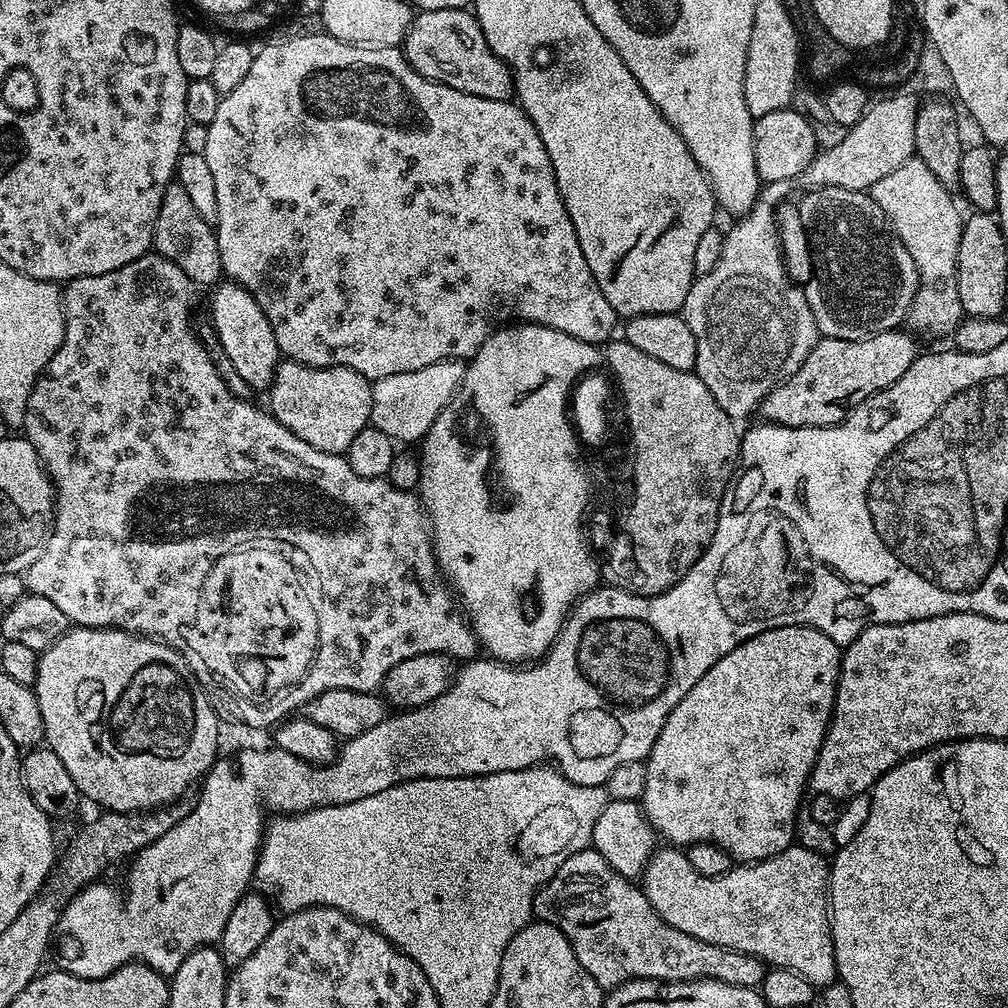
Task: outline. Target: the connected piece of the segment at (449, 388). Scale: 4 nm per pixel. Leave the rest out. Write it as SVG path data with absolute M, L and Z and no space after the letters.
M447 360L432 363L422 370L390 374L373 381L371 394L371 418L369 423L395 441L421 441L434 418L452 400L462 377L465 365L461 361Z

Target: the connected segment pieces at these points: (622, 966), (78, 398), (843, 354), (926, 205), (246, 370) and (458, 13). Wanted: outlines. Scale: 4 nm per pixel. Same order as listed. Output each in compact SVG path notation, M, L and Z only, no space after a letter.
M589 846L578 854L570 854L566 862L558 866L554 878L538 889L532 903L532 915L539 923L553 924L566 934L574 954L578 954L578 962L586 966L586 974L590 974L590 978L605 990L617 988L628 980L717 980L730 982L730 986L759 989L766 971L763 960L733 948L690 938L690 934L682 934L682 930L674 930L674 926L667 924L650 906L643 887L636 885L635 888L632 884L635 883L629 877L615 872L610 862Z
M159 254L139 256L126 266L118 266L118 270L110 270L110 274L74 278L63 285L64 341L54 358L50 358L50 362L44 367L44 373L36 379L30 402L26 406L22 429L23 435L34 446L38 458L44 464L44 469L48 471L52 487L56 490L52 537L43 554L27 570L27 591L33 596L50 598L50 602L54 602L54 606L58 606L58 610L62 610L62 614L66 614L73 625L82 628L120 628L124 632L135 632L138 636L161 640L166 646L182 654L182 658L186 658L190 670L196 673L209 700L216 697L213 674L206 668L205 662L202 662L201 655L190 646L189 635L198 611L199 598L204 596L208 578L224 558L244 552L270 552L280 556L294 572L317 619L314 648L308 658L310 667L299 684L287 689L284 705L288 710L303 709L310 698L326 690L371 692L379 689L386 674L395 664L406 662L406 658L414 658L418 654L442 652L451 654L457 661L460 659L460 662L473 659L478 652L476 634L472 631L472 625L466 619L453 589L442 582L442 573L436 565L436 555L432 549L426 513L415 491L403 492L386 478L362 478L354 474L354 470L350 470L347 459L344 459L340 464L340 486L326 486L326 502L314 502L314 518L248 518L248 474L252 472L252 458L266 452L266 448L262 446L286 450L290 448L290 444L296 442L296 436L290 434L290 430L286 430L286 426L279 424L263 407L255 408L250 401L235 396L228 389L228 384L220 377L211 354L192 333L192 291L192 280L186 278L186 274L182 274L182 270L174 266L174 262Z
M904 331L879 332L861 340L817 339L800 369L760 401L759 415L769 424L791 428L826 428L841 423L863 400L889 388L910 370L918 355L917 337Z
M913 158L902 162L898 170L890 170L886 178L882 178L872 187L870 195L892 223L892 229L902 246L910 250L910 258L914 258L914 266L918 270L920 285L912 303L911 327L917 333L933 332L936 336L943 332L944 335L951 333L964 316L958 302L956 285L958 242L964 225L962 215L960 216L955 202L952 201L953 193L946 186L942 186L938 178L934 178L934 173L926 167L926 162Z
M220 282L215 285L214 291L212 328L220 339L220 348L224 351L225 358L232 363L232 368L240 375L242 383L261 390L271 388L276 367L282 357L278 342L274 338L274 330L270 330L270 322L266 314L262 314L262 306L254 302L252 295L241 284Z
M451 8L420 12L404 36L402 51L418 74L454 90L462 90L462 94L491 100L507 100L513 95L512 74L508 65L490 50L471 11Z

